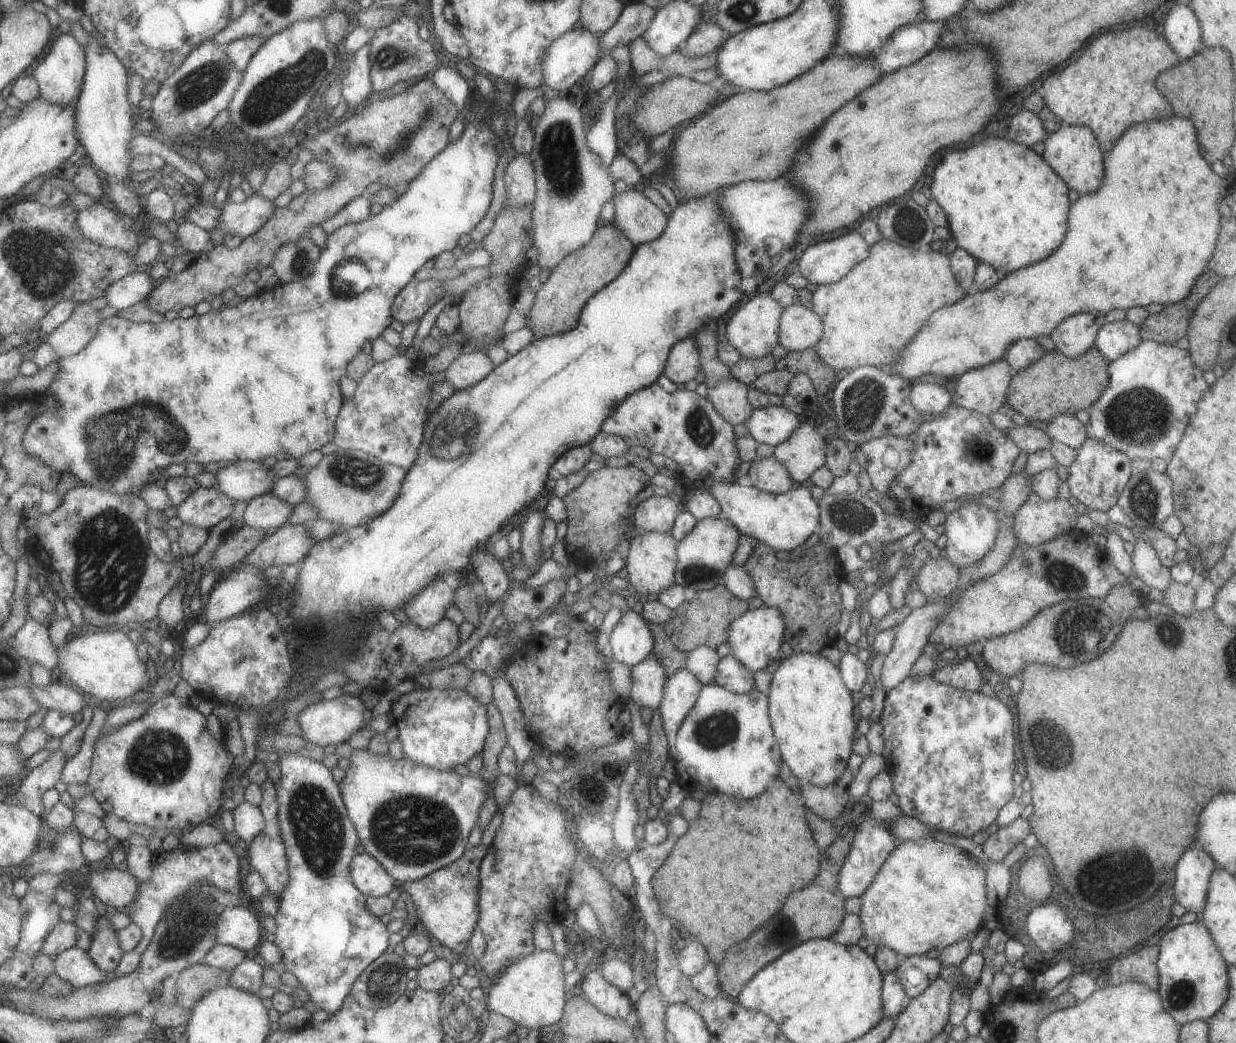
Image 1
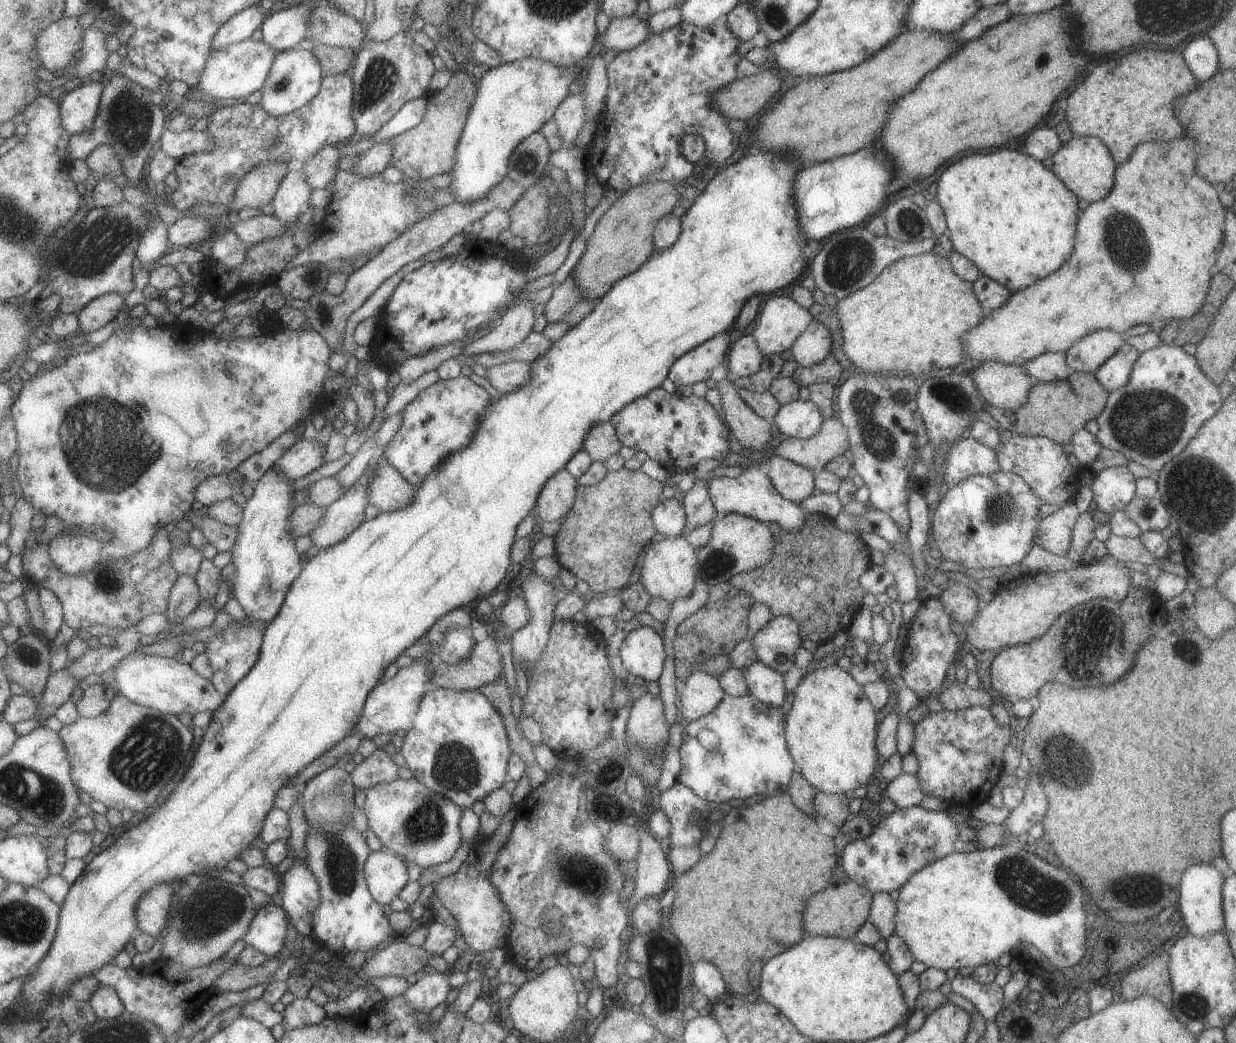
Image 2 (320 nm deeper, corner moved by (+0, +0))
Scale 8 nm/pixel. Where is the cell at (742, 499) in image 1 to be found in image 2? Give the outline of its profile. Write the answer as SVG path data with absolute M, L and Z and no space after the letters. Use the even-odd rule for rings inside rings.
M750 458L751 464L737 476L737 478L708 478L706 480L709 498L717 514L741 514L747 518L753 518L770 527L778 527L782 530L801 530L803 522L807 518L807 512L801 510L798 503L786 500L777 493L765 474L765 467L758 463L757 459Z

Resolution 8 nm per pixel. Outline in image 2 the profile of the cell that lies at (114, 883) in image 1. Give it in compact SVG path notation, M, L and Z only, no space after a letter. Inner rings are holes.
M162 883L151 886L151 890L141 898L137 906L137 922L139 931L148 933L158 940L163 937L165 928L169 925L169 910L172 910L176 885Z

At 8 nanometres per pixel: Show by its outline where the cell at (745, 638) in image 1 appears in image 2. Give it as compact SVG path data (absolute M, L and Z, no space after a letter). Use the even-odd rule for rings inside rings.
M772 617L750 638L757 661L781 674L794 665L795 651L800 647L797 624L790 617Z

